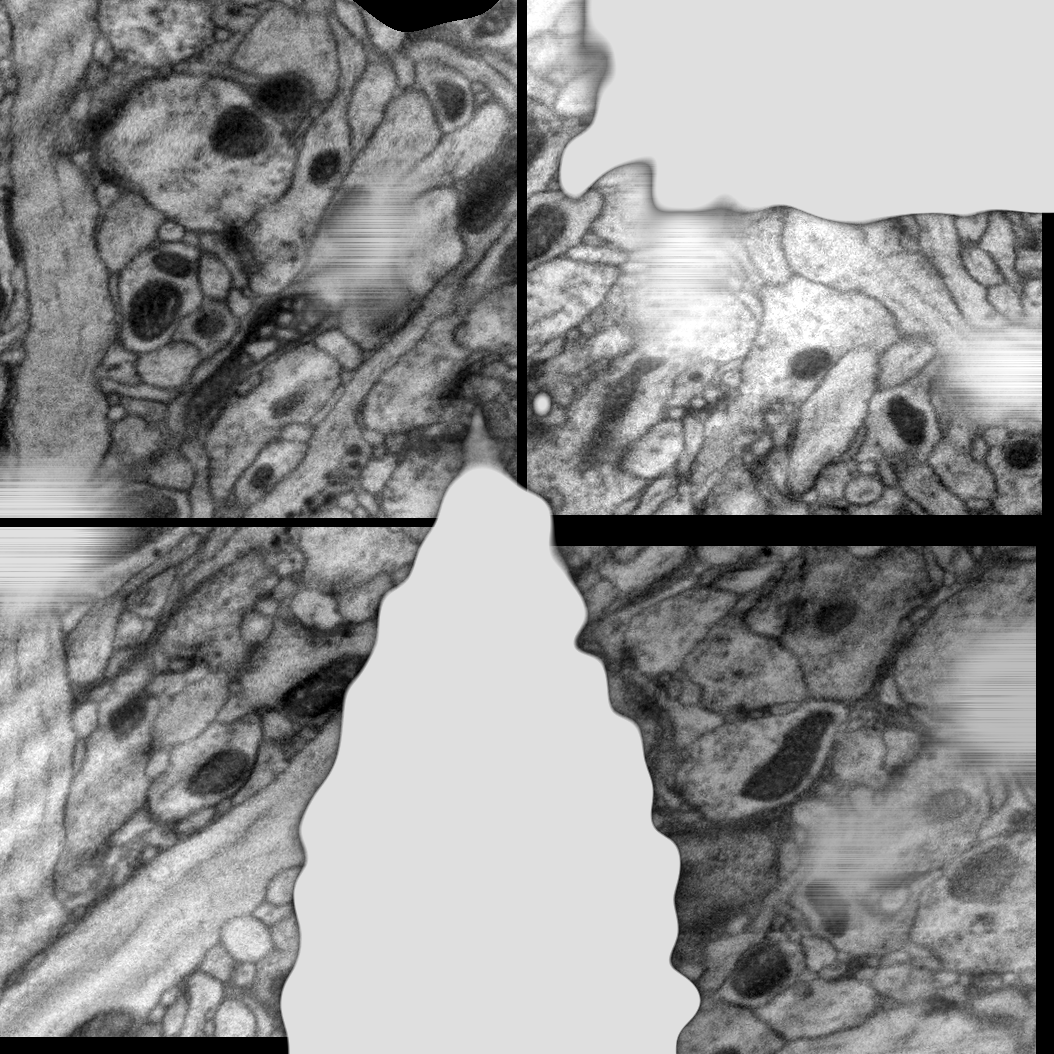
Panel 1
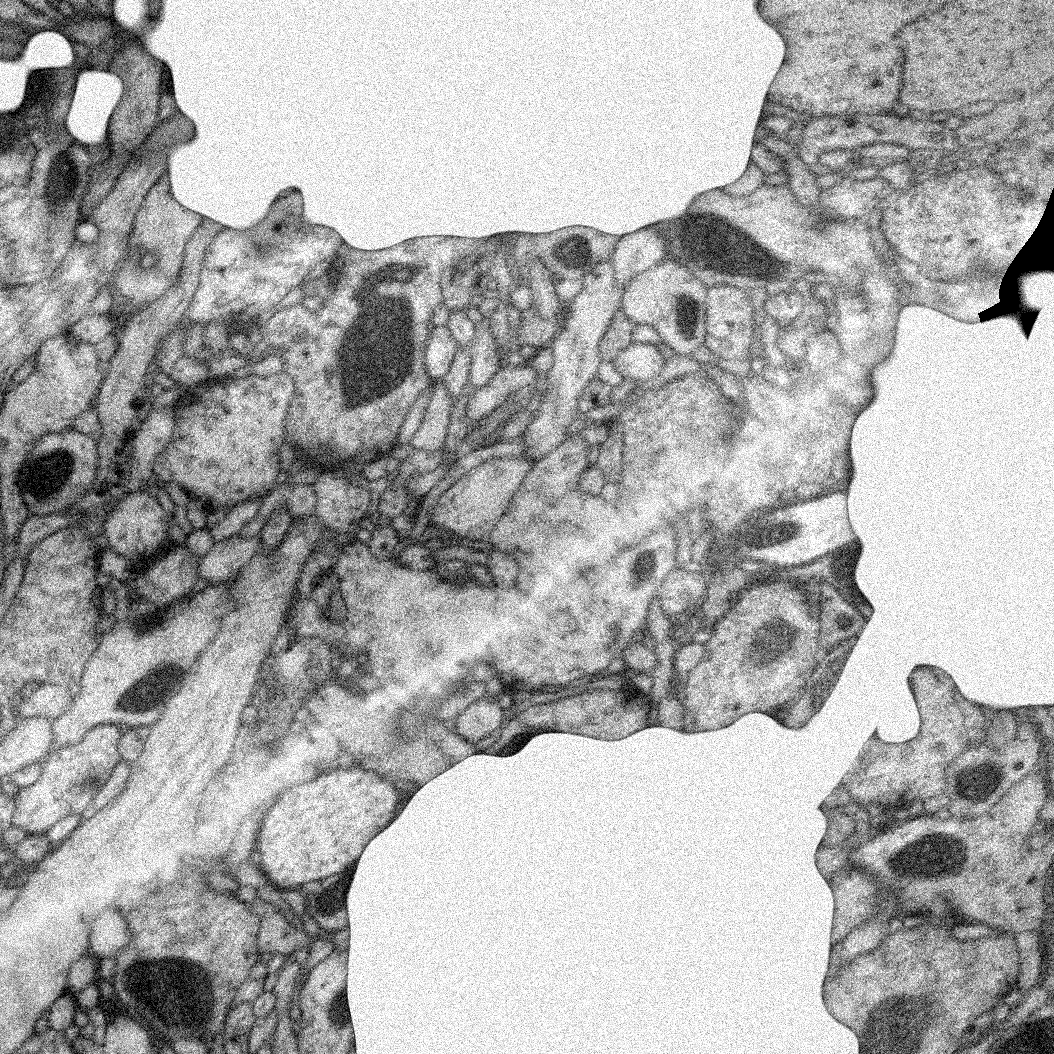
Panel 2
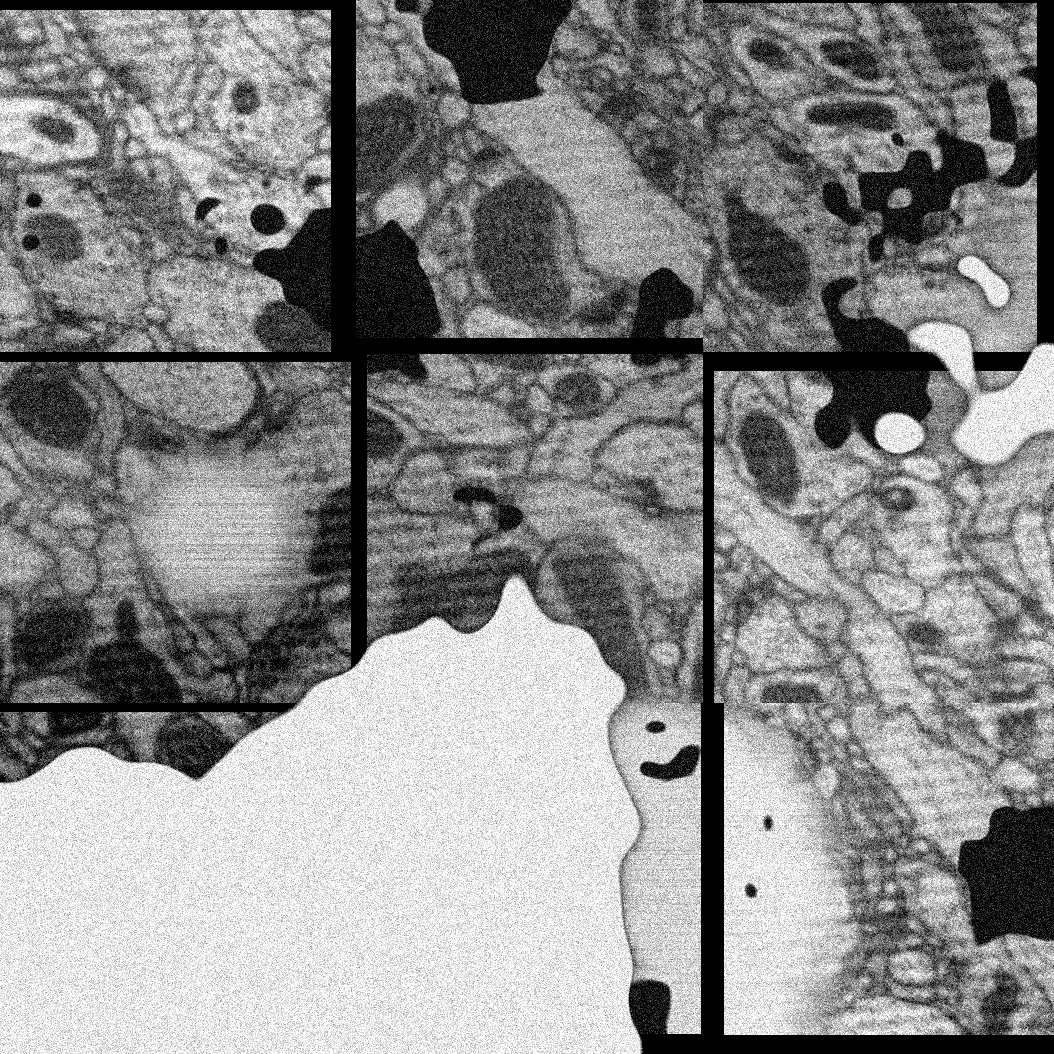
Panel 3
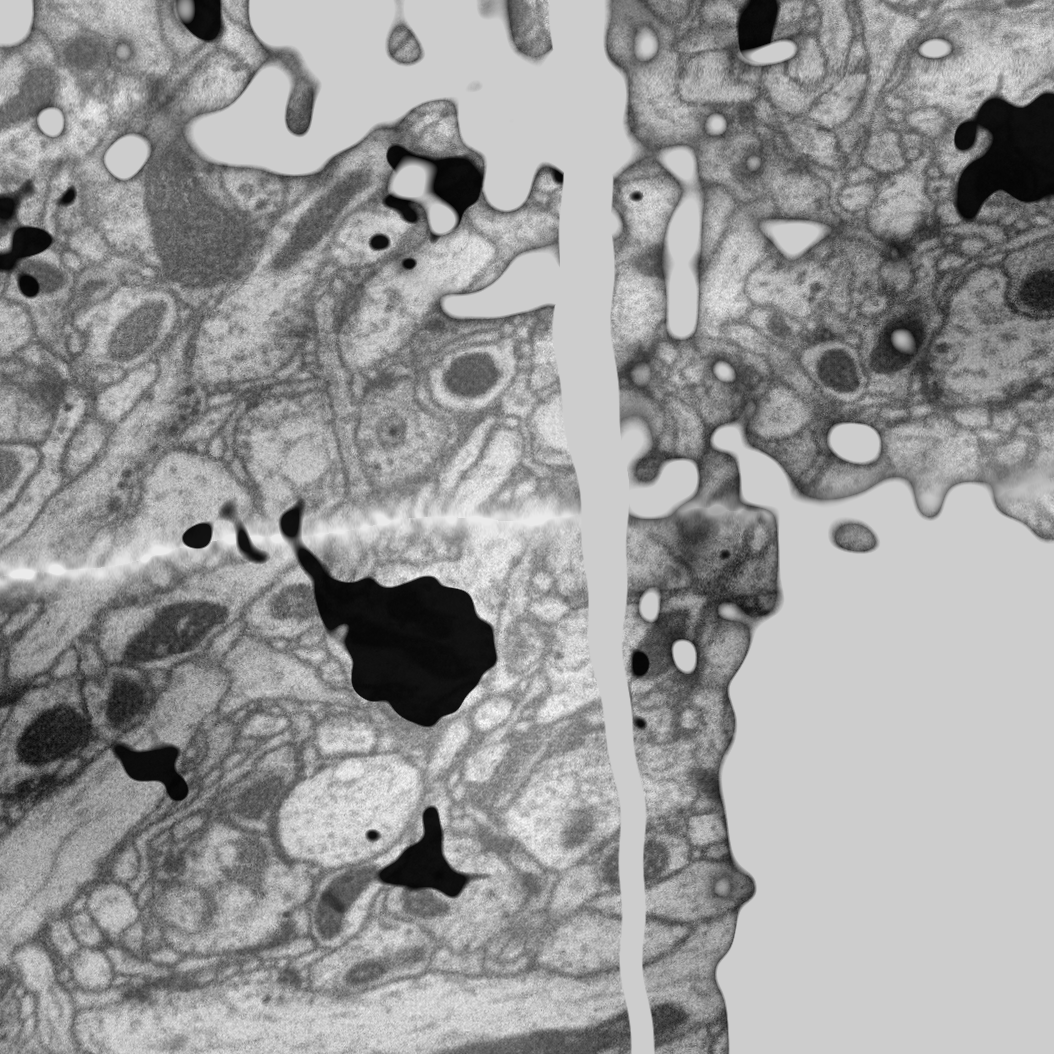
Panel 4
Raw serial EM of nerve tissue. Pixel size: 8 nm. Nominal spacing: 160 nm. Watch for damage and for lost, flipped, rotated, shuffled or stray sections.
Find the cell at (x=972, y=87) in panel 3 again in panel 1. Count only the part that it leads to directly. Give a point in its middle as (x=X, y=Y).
(x=427, y=245)

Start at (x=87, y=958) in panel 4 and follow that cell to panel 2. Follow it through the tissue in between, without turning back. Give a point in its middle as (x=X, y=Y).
(x=128, y=1044)

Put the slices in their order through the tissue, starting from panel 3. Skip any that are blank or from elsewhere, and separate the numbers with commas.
3, 2, 1, 4

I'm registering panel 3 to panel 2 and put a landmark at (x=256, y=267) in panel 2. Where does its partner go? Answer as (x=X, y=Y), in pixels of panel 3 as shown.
(x=886, y=161)

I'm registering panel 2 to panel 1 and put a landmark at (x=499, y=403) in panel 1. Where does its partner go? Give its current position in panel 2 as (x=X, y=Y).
(x=263, y=343)

